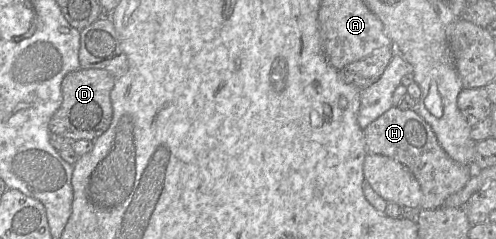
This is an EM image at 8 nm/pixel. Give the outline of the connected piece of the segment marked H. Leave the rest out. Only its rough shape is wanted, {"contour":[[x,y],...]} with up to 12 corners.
{"contour":[[391,107],[363,129],[367,154],[406,166],[423,210],[474,167],[451,159],[416,112]]}

